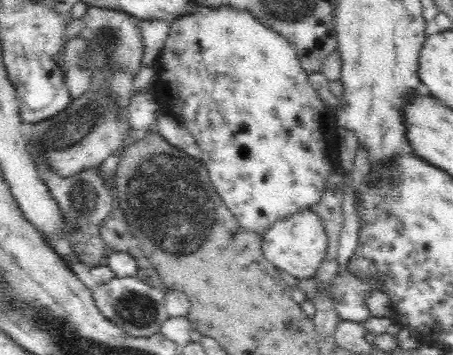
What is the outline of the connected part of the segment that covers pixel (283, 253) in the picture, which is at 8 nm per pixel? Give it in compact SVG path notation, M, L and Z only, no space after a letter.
M306 207L272 222L264 230L260 246L271 267L306 280L311 278L326 254L327 235L317 212L312 207Z

